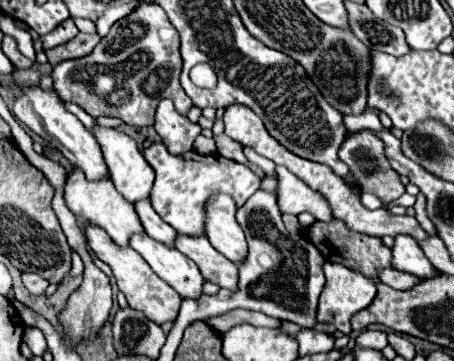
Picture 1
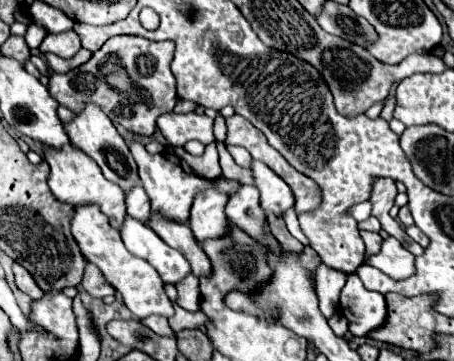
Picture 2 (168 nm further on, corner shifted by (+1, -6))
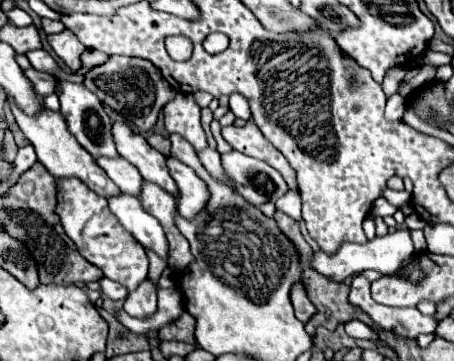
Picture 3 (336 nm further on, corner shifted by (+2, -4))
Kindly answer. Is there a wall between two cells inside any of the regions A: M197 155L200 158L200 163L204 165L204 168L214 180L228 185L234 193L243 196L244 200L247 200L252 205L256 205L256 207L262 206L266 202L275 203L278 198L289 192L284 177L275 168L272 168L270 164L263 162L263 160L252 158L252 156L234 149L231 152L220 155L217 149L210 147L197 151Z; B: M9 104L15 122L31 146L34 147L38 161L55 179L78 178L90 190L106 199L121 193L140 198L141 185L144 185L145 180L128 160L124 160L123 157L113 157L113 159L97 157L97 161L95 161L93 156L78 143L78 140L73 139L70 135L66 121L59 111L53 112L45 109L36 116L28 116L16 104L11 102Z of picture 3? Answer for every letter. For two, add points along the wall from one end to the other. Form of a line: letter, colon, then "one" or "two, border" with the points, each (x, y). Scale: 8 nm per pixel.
A: two, border (221, 155), (220, 163), (223, 170), (231, 179), (237, 192)
B: two, border (97, 161), (97, 165), (121, 192)

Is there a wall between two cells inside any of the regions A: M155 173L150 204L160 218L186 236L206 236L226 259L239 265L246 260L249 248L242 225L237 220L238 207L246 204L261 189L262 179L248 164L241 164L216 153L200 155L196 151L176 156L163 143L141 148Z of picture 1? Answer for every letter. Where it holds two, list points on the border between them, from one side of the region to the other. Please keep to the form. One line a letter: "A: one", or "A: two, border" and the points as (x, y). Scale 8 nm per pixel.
A: two, border (238, 206), (227, 194), (215, 195), (205, 206), (205, 235)

